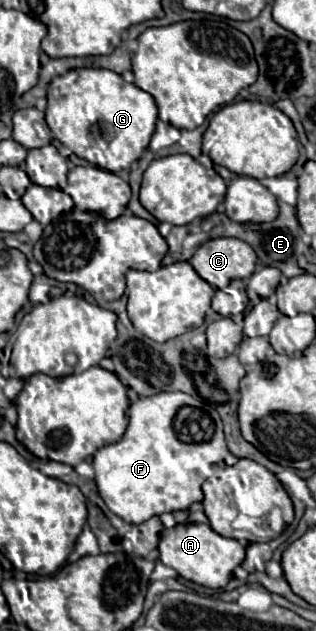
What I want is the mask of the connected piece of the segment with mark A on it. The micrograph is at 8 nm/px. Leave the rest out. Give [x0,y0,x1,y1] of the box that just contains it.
[157,523,245,589]

